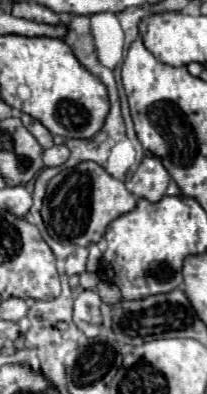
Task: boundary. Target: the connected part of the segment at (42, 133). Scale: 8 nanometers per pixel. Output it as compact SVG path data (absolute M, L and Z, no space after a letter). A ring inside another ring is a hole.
M21 114L19 118L21 118L21 122L25 124L25 128L29 128L29 132L37 138L37 142L39 142L43 148L51 148L51 146L53 146L53 136L51 136L51 132L49 132L41 122L37 122L35 118L31 118L31 116L27 116L27 114Z

